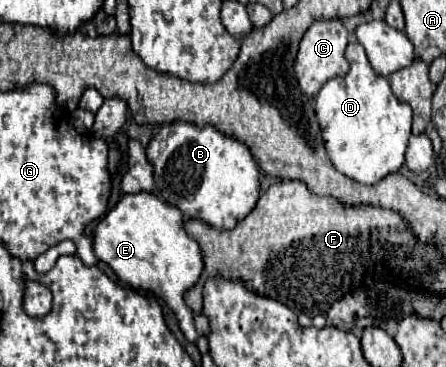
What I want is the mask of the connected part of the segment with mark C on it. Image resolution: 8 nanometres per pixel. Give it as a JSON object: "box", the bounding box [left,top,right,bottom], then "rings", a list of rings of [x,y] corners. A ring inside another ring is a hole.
{"box":[294,20,350,98],"rings":[[[318,20],[304,32],[304,36],[298,42],[298,54],[294,62],[294,74],[302,94],[314,98],[328,80],[344,76],[348,72],[350,66],[344,56],[346,44],[348,44],[348,30],[340,20]]]}

